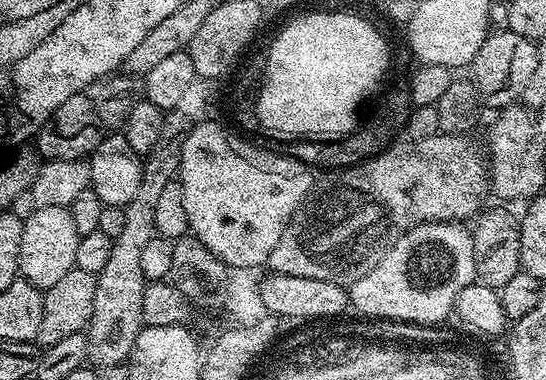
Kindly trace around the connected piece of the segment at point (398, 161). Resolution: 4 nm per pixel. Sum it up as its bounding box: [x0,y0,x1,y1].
[268,132,491,288]

